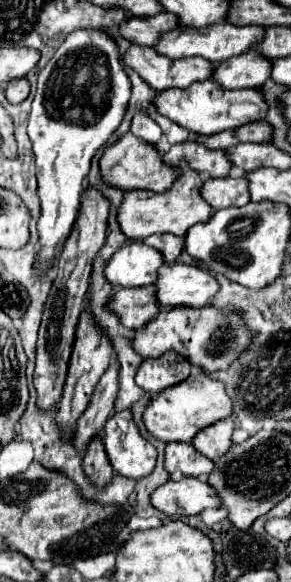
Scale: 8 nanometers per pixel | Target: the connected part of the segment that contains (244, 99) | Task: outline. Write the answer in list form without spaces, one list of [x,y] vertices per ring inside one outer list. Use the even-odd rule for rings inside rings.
[[[214,80],[194,82],[184,90],[182,88],[160,90],[156,98],[152,98],[152,102],[162,116],[170,118],[178,126],[194,134],[216,134],[248,122],[258,122],[258,120],[264,120],[268,110],[258,90],[222,90]]]

